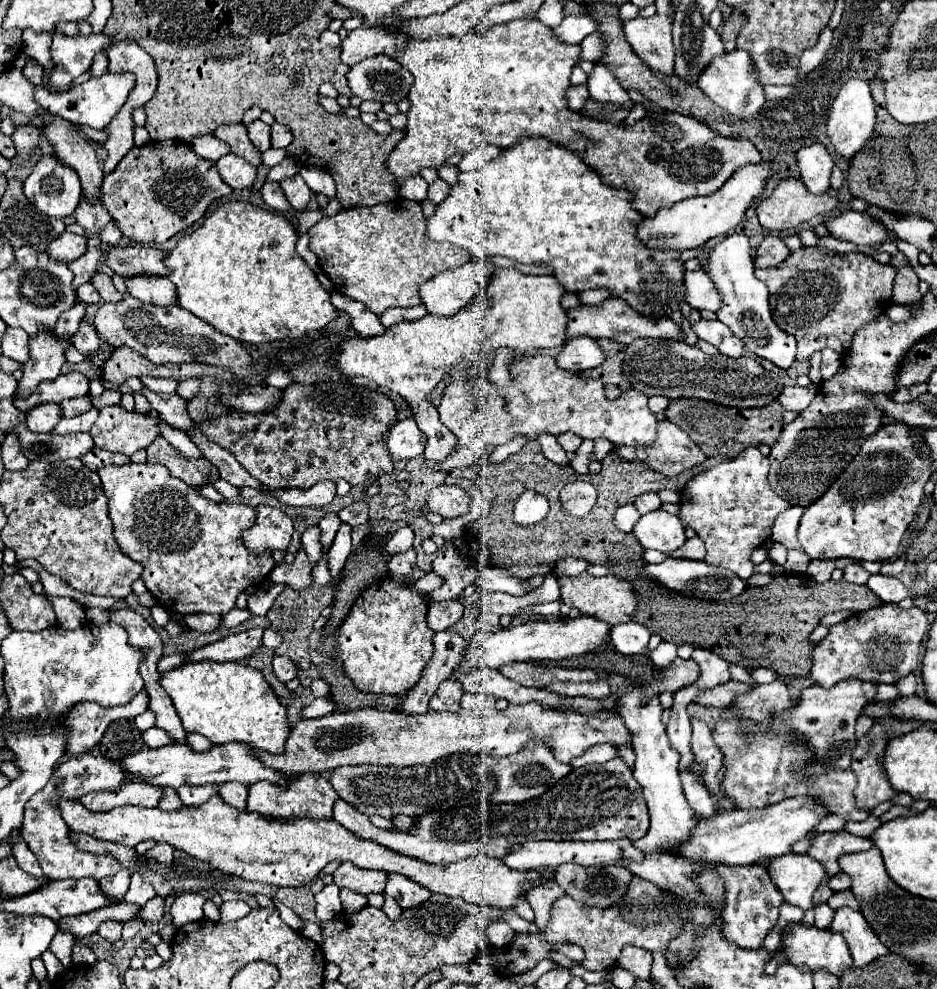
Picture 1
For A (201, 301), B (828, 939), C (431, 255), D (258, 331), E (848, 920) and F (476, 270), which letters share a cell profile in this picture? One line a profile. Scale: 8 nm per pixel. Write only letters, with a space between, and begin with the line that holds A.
A D
B
C
E
F

